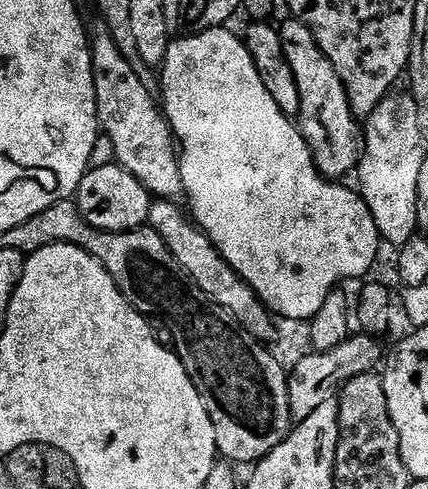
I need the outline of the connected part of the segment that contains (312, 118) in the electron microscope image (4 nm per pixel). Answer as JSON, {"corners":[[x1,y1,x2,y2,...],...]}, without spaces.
{"corners":[[287,18,284,24,278,25,278,30,289,70,293,70,293,78,297,78,297,94,301,94,297,127,309,146,319,173,327,180,342,181,347,178,343,176,357,168,361,160,365,136,359,133,360,121,350,108,346,88,337,71,333,70,333,62,329,62,321,46,317,46,317,38,313,38,311,28,300,20]]}

